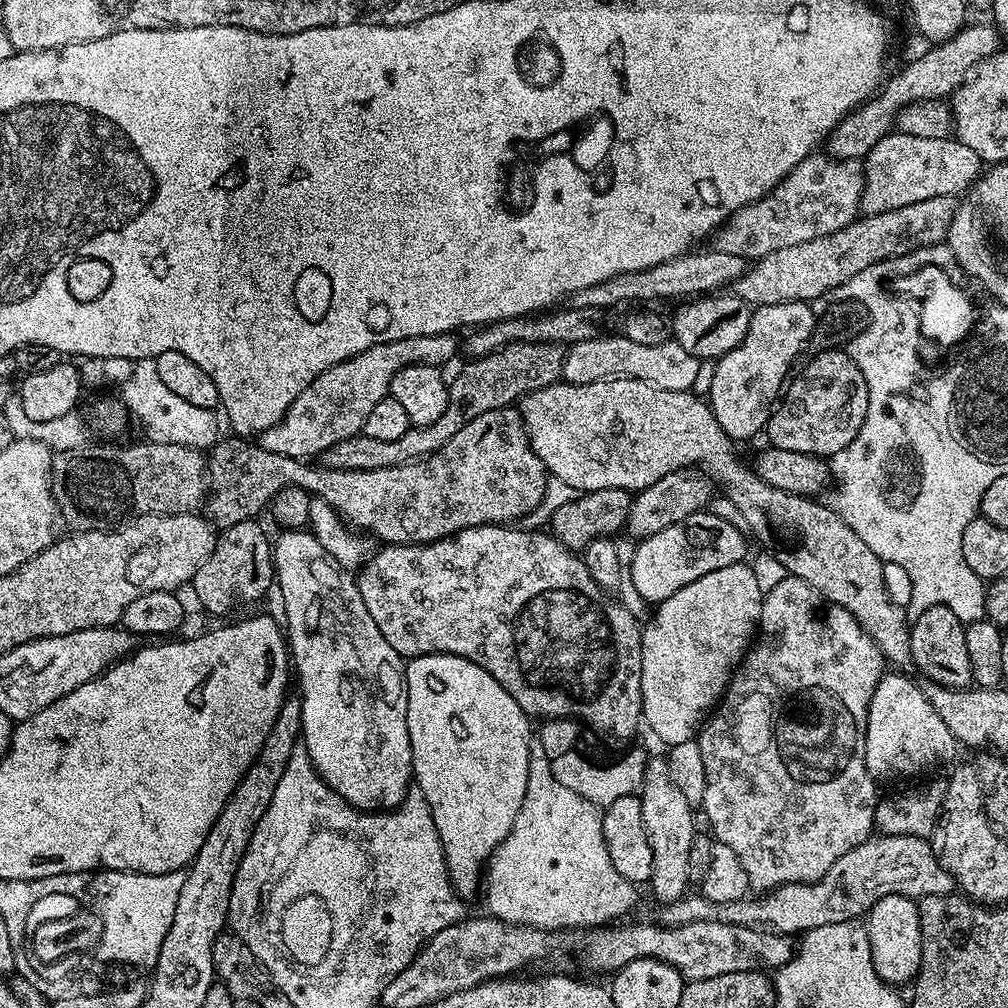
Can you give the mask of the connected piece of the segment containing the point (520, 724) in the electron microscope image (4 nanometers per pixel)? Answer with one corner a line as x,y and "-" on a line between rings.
439,652
433,656
414,656
407,661
404,669
404,687
408,690
406,698
406,726
410,732
412,747
412,774
415,787
422,790
424,801
430,806
430,814
434,818
434,826
438,830
438,838
442,842
444,861
448,867
448,876
452,879
452,889
461,898
469,898
481,891
482,873
486,862
494,854
494,850
510,834
510,826
514,826
514,818
518,818
518,810
522,806
522,798
526,798
526,782
528,781
528,763
530,762
530,742
534,739
533,721
524,713
522,706
498,686
498,682
482,666
470,662
461,656
444,656

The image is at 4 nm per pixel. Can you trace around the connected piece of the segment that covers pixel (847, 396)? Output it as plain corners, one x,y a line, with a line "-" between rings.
844,350
818,353
810,360
812,361
797,376
795,373
787,381
782,399
773,407
772,415
768,417
766,425
767,443
778,450
794,450
798,454
830,458
838,454
838,450
850,446
850,442
854,442
854,438
866,422
868,409
866,378
862,378
862,370
858,370
852,357

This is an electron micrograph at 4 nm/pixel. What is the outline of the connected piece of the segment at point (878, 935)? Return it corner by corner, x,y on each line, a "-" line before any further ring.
890,894
866,914
866,927
870,938
870,958
878,978
893,986
911,985
916,979
922,962
922,930
920,905
913,897

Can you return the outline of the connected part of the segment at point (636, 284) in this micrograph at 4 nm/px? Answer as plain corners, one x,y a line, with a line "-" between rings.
694,250
687,256
679,256
673,260
662,262
653,268
630,274
618,274
606,282
598,282
598,286
590,286
586,290
578,290
570,298
571,307
599,308
609,310
623,300
676,300
696,298
701,294
712,294
722,290
726,284
735,285
746,267
746,261
734,254
722,254
715,250
700,252

